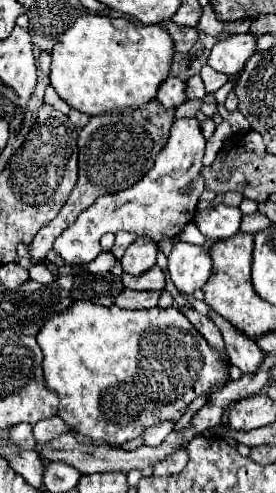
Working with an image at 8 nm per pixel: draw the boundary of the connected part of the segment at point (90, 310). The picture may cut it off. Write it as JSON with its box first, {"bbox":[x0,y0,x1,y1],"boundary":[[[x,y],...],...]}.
{"bbox":[36,301,230,445],"boundary":[[[74,301],[68,311],[56,313],[56,317],[46,321],[36,339],[44,353],[42,369],[46,385],[60,397],[58,415],[74,431],[114,445],[140,437],[144,429],[154,423],[176,423],[194,397],[216,393],[230,381],[228,365],[222,361],[222,355],[208,345],[208,341],[176,307],[126,311],[120,307],[102,307],[90,301]]]}

